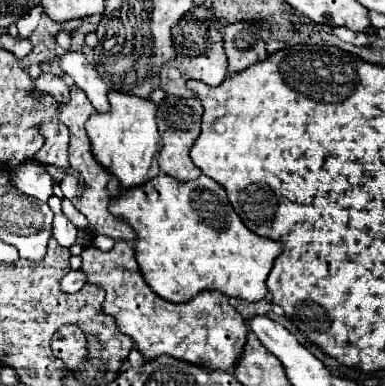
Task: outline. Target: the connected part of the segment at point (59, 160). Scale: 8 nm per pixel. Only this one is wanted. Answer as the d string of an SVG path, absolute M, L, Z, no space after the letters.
M52 119L42 123L40 129L46 143L34 159L38 163L68 167L68 127L64 127L58 119Z

